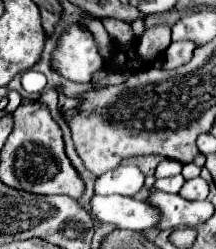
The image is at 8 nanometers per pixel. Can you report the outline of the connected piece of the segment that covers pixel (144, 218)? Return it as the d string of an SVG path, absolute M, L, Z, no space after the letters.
M94 195L92 199L94 215L104 223L114 223L118 229L143 231L154 226L162 211L148 201L122 197L122 195Z

